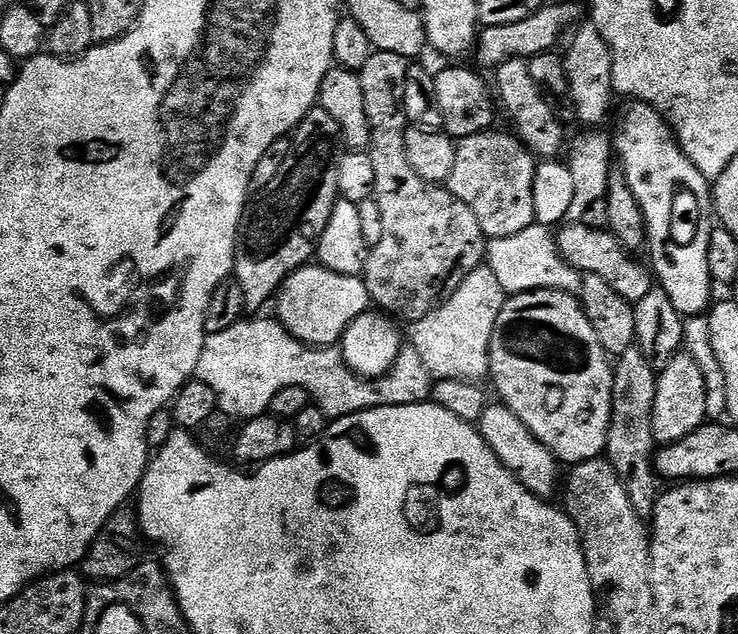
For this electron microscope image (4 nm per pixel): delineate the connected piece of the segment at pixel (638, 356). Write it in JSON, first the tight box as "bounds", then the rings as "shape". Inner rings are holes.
{"bounds":[606,346,662,522],"shape":[[[638,346],[626,350],[612,369],[612,417],[608,427],[606,458],[614,466],[634,514],[645,522],[651,521],[656,509],[656,497],[662,488],[656,475],[654,453],[658,445],[654,438],[654,398],[658,373],[646,362],[646,354]]]}

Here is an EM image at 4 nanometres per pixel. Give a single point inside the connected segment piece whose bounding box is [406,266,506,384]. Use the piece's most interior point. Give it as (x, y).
(454, 339)

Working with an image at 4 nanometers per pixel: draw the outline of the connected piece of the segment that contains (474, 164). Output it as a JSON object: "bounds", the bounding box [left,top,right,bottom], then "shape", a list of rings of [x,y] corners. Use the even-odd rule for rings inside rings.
{"bounds":[447,130,538,238],"shape":[[[489,130],[465,136],[457,143],[454,170],[450,170],[447,189],[478,218],[485,237],[510,238],[537,223],[534,212],[534,178],[538,160],[515,135]]]}

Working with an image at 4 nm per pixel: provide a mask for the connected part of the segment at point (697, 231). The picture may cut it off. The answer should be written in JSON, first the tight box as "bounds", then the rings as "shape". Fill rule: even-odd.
{"bounds":[614,98,714,318],"shape":[[[631,98],[625,99],[623,103],[616,116],[614,136],[617,141],[628,140],[626,175],[630,190],[634,190],[634,198],[638,198],[640,208],[644,211],[644,224],[648,227],[646,252],[652,255],[651,271],[670,302],[674,302],[674,310],[678,310],[681,316],[687,318],[707,313],[714,300],[712,275],[706,262],[706,246],[710,246],[710,234],[714,227],[714,216],[710,211],[713,207],[710,182],[696,169],[694,162],[690,162],[688,155],[680,148],[668,121],[658,110],[654,110],[652,104]],[[679,196],[680,204],[684,207],[684,216],[676,213],[676,199]]]}

